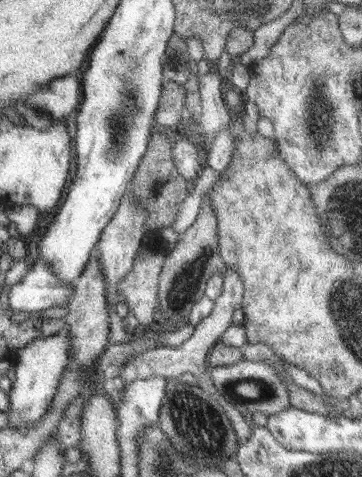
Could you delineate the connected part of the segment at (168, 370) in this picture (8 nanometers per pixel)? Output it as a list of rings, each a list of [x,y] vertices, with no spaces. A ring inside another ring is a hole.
[[[228,268],[223,275],[223,290],[221,296],[214,301],[215,306],[211,314],[203,321],[195,326],[193,336],[189,337],[183,345],[178,347],[157,347],[157,349],[149,349],[149,351],[141,351],[134,353],[132,358],[129,358],[122,367],[120,377],[123,383],[131,383],[138,379],[149,379],[160,375],[169,379],[179,379],[183,373],[192,373],[199,382],[199,387],[202,387],[206,392],[213,395],[213,399],[217,399],[217,403],[223,407],[227,417],[231,421],[231,426],[237,435],[237,441],[243,443],[251,435],[251,426],[245,421],[243,414],[235,410],[233,405],[229,404],[223,395],[219,394],[213,380],[210,378],[210,372],[207,363],[208,353],[215,348],[215,345],[220,342],[223,333],[231,327],[233,313],[241,308],[244,300],[244,284],[241,282],[241,277],[235,270]]]

